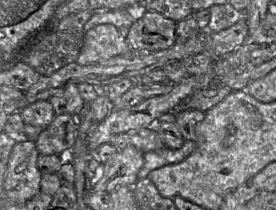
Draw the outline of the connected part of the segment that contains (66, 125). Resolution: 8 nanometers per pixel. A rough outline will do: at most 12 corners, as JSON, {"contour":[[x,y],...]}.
{"contour":[[55,114],[35,141],[39,154],[67,156],[75,115]]}

